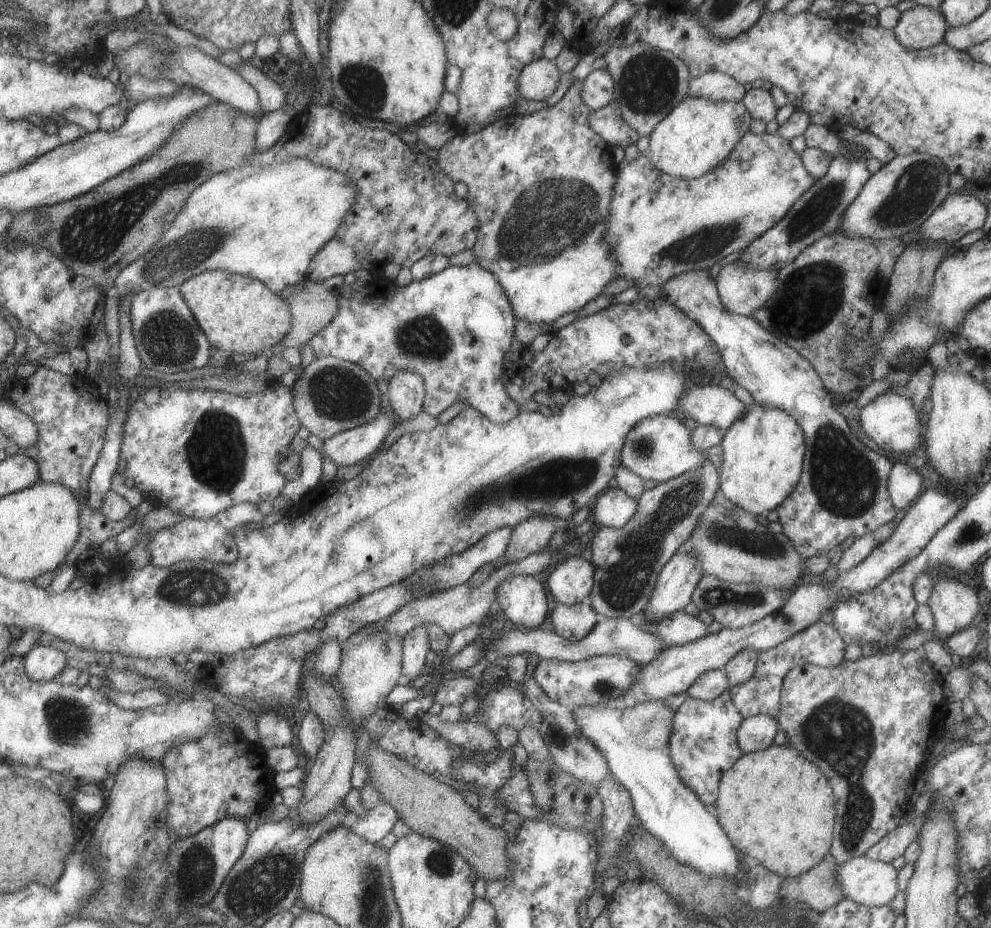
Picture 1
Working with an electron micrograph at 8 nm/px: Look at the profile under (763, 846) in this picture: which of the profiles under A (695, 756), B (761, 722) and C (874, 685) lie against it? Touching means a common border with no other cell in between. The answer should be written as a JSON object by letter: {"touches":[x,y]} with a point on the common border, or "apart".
{"A":{"touches":[720,777]},"B":{"touches":[757,750]},"C":{"touches":[828,785]}}

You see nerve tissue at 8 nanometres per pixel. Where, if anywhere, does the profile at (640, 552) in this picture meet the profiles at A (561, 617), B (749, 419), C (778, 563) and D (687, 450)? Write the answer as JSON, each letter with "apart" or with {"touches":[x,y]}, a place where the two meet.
{"A":{"touches":[592,608]},"B":{"touches":[717,482]},"C":{"touches":[697,521]},"D":{"touches":[683,472]}}

